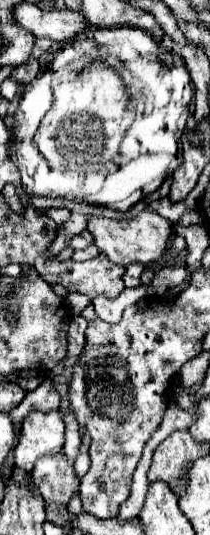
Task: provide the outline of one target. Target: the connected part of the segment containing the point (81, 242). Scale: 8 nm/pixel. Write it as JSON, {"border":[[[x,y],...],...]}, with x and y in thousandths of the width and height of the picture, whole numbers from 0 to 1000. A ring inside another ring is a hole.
{"border":[[[395,430],[376,441],[357,441],[348,449],[338,449],[338,464],[357,464],[357,467],[395,467],[395,464],[414,464],[424,456],[443,456],[443,445],[433,445],[433,434],[424,430]]]}

